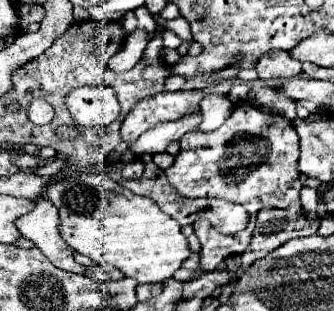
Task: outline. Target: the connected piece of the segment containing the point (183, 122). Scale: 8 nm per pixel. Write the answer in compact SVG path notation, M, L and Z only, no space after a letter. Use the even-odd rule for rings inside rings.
M188 113L184 115L182 119L178 121L172 121L172 123L162 123L158 127L152 127L150 131L142 133L138 143L130 145L130 151L132 153L138 153L138 155L144 155L144 153L164 153L168 143L172 141L178 141L184 133L188 131L194 131L202 121L202 113Z

